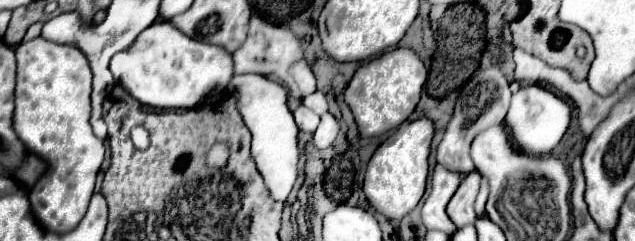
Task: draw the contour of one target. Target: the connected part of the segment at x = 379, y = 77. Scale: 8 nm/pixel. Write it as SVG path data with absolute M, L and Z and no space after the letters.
M392 49L368 63L362 63L344 91L344 101L354 115L360 137L378 137L402 125L416 109L424 81L424 63L412 49Z

